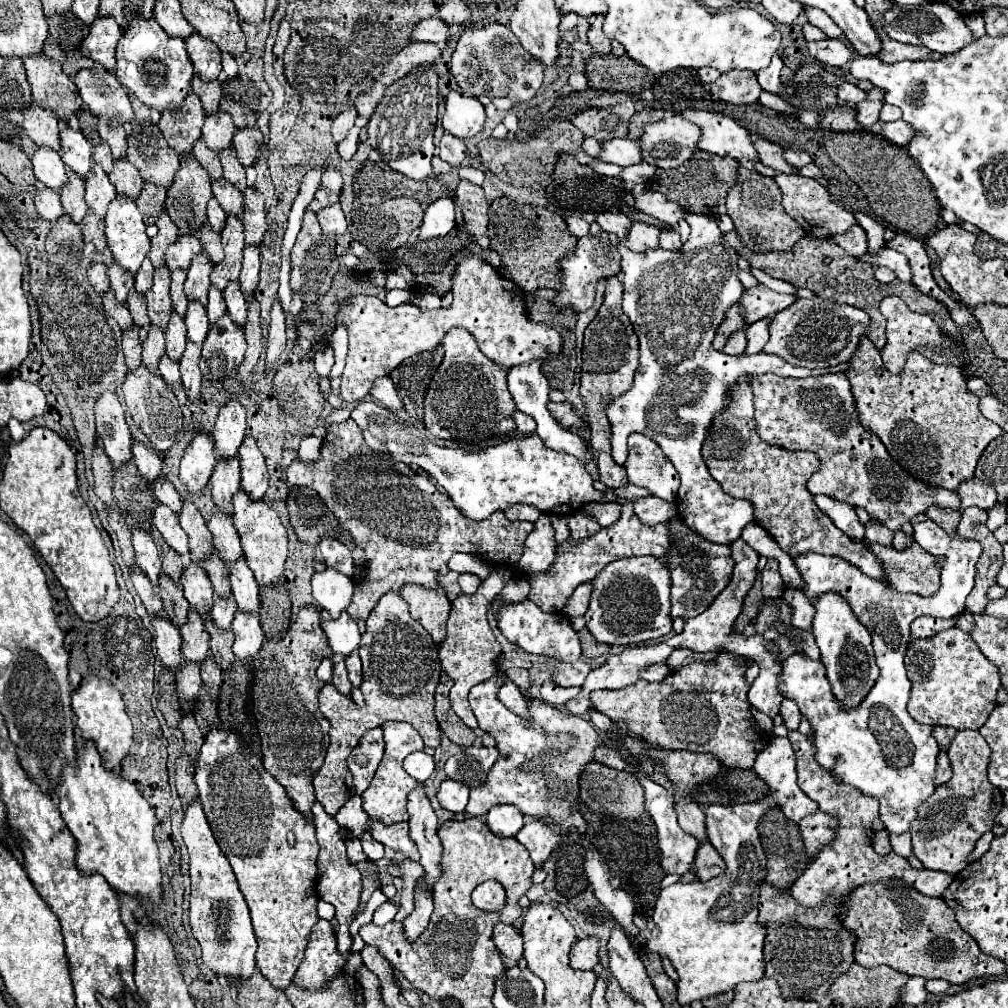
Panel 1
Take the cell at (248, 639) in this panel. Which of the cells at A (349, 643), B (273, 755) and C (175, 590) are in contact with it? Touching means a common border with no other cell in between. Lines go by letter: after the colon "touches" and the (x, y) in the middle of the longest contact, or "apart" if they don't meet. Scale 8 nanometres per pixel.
A: apart
B: touches (258, 650)
C: apart

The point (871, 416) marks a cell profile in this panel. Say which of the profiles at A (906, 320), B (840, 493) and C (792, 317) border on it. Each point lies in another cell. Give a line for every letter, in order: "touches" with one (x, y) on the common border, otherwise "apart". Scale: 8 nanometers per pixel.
A: touches (902, 366)
B: touches (885, 446)
C: touches (856, 346)

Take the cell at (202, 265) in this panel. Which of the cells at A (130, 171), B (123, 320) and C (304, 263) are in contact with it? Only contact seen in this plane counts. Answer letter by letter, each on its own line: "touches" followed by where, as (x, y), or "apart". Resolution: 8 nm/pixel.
A: apart
B: apart
C: apart

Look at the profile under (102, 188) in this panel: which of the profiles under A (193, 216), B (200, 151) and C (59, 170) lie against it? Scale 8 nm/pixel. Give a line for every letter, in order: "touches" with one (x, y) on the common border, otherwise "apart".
A: apart
B: apart
C: apart

